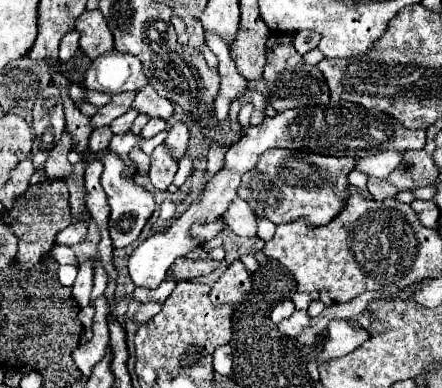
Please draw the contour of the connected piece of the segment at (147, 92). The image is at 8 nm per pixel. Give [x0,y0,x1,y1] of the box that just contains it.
[132,85,172,119]

